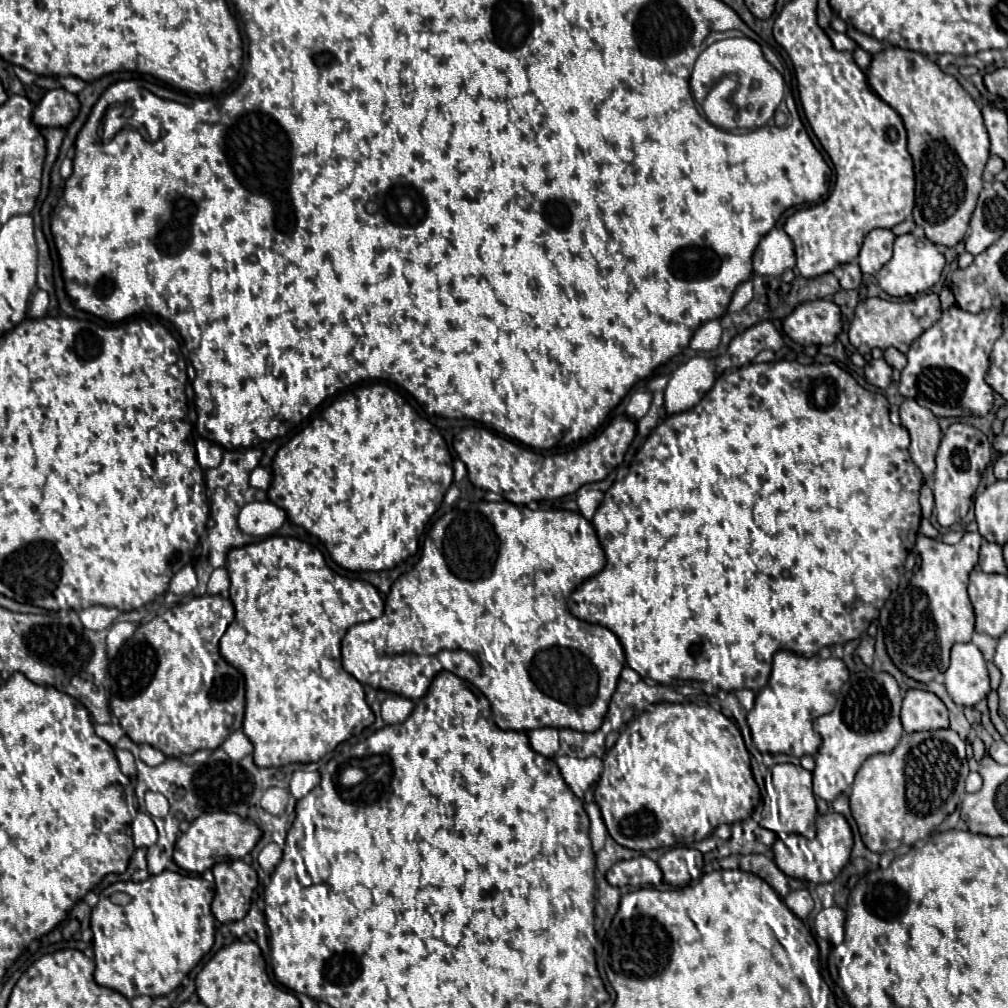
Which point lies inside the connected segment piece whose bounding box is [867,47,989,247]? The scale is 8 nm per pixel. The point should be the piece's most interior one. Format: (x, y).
(947, 139)

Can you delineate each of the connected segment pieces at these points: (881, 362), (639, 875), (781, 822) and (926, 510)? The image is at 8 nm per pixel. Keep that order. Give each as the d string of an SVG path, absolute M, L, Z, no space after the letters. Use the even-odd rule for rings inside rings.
M871 359L865 365L865 379L875 387L885 389L891 383L891 367L885 363L885 359Z
M635 857L629 861L619 861L607 871L606 879L615 885L633 885L633 887L655 887L661 883L661 869L649 857Z
M779 763L770 770L771 778L765 778L765 793L763 796L762 818L760 826L778 834L797 833L807 839L815 839L815 815L817 803L811 791L811 773L801 765Z
M927 483L921 487L921 511L923 511L925 519L929 519L933 513L933 493Z

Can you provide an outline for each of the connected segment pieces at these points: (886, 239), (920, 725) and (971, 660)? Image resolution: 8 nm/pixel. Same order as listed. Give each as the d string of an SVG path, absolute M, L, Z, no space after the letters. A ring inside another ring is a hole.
M873 229L861 247L859 253L859 265L863 273L877 273L889 259L891 259L891 247L895 241L895 233L891 229Z
M911 689L903 699L901 723L907 733L947 729L949 727L947 707L937 695L921 689Z
M957 643L951 651L951 665L945 671L945 687L959 707L973 707L991 691L989 673L981 651L973 643Z

